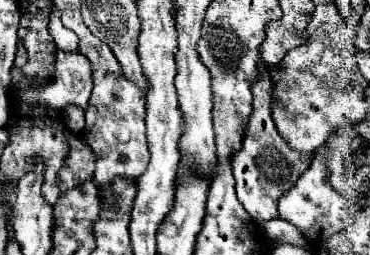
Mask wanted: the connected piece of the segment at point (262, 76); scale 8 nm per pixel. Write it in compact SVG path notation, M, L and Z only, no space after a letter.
M258 63L258 81L252 85L254 111L250 115L248 131L244 137L244 147L240 151L236 151L232 157L232 171L236 177L238 199L256 223L278 217L278 207L276 207L278 197L282 197L284 189L294 187L294 181L298 181L298 177L310 167L310 157L312 157L312 153L306 153L306 157L304 157L302 153L290 149L286 145L284 137L278 133L278 129L270 117L272 87L274 87L274 81L270 79L270 73L264 69L262 63Z

